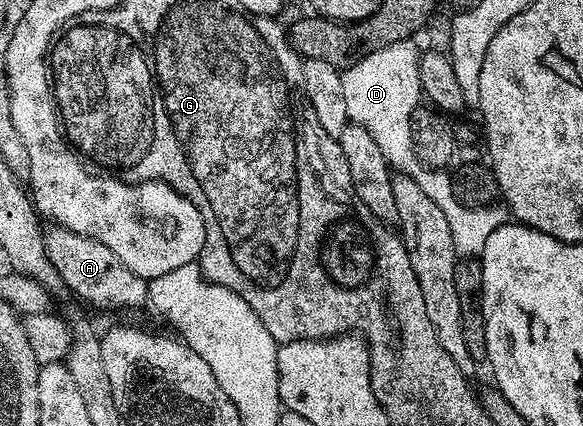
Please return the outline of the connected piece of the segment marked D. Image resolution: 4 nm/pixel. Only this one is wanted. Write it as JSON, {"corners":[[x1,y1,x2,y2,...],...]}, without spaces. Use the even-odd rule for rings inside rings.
{"corners":[[412,39,400,40,383,50,375,50,367,54,359,62,341,72,343,82,343,98,347,101,347,114,354,124,363,126,379,150,387,158,390,169,396,170,402,176,411,177,447,214,447,226,451,226,451,238,458,253,465,258,480,257,483,246,487,246,487,238,503,223,506,223,507,212,504,207,490,206,488,208,465,208,455,198,453,177,448,171,438,170,422,164,413,148,413,114,423,100,421,83,419,82,419,48,413,45]]}

